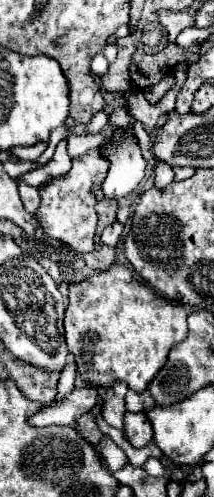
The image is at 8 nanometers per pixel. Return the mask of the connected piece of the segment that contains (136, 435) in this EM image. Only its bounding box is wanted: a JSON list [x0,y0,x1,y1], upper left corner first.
[124,411,152,447]

